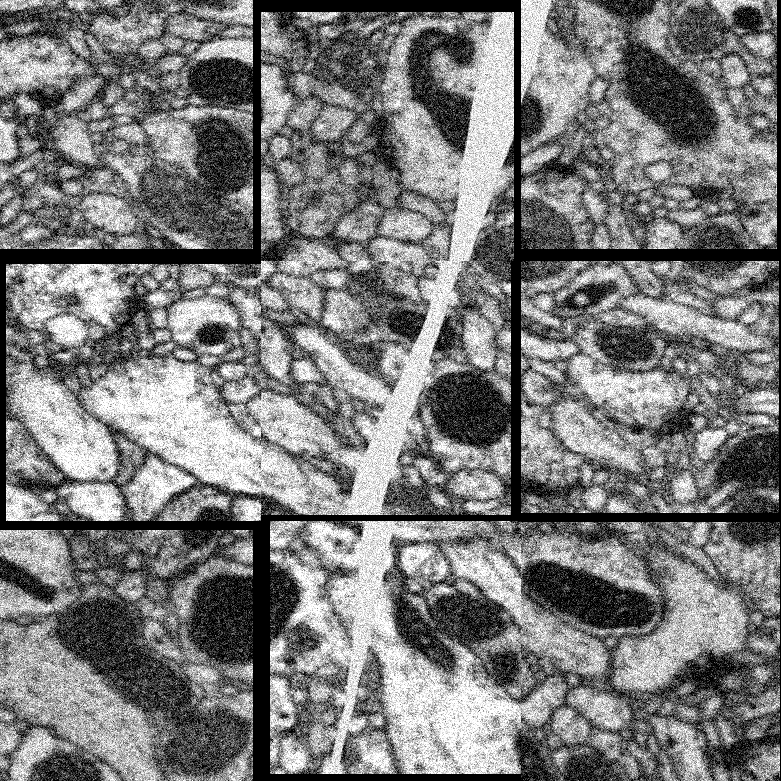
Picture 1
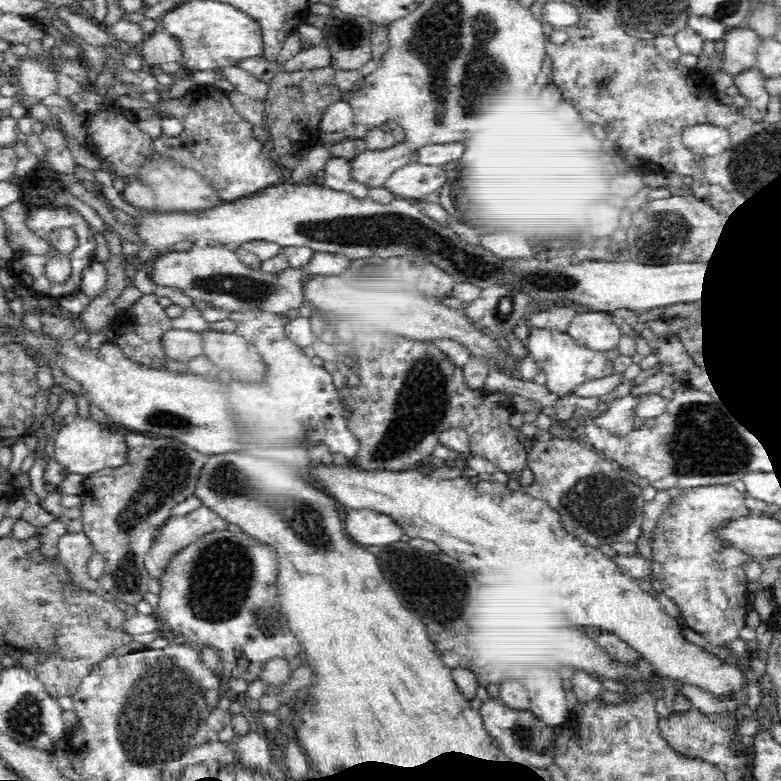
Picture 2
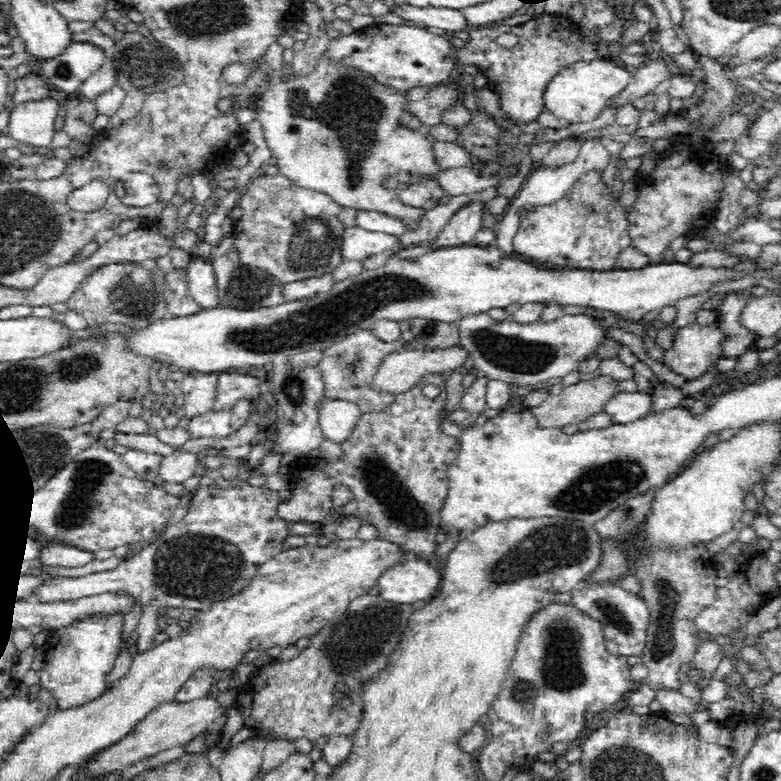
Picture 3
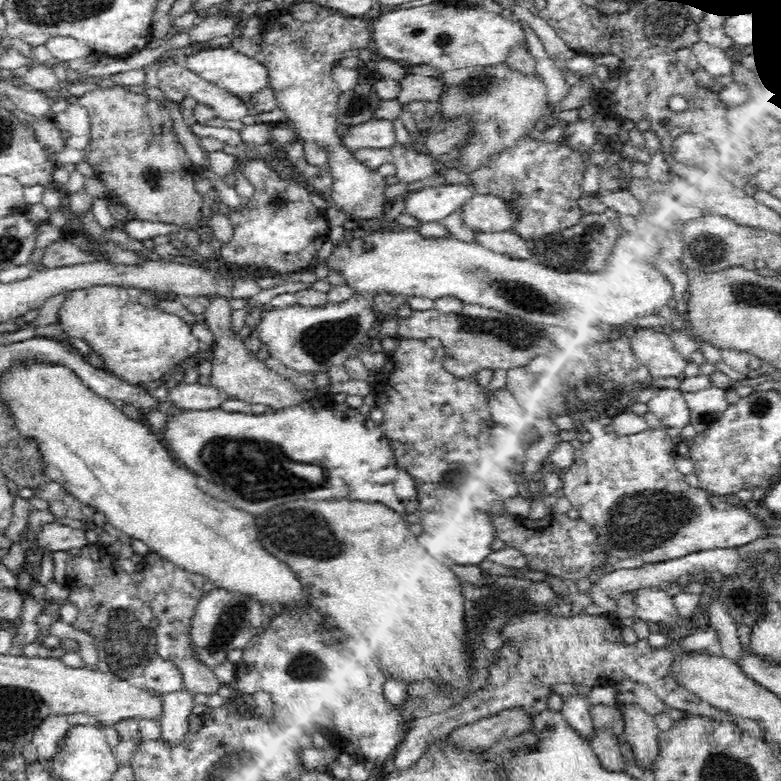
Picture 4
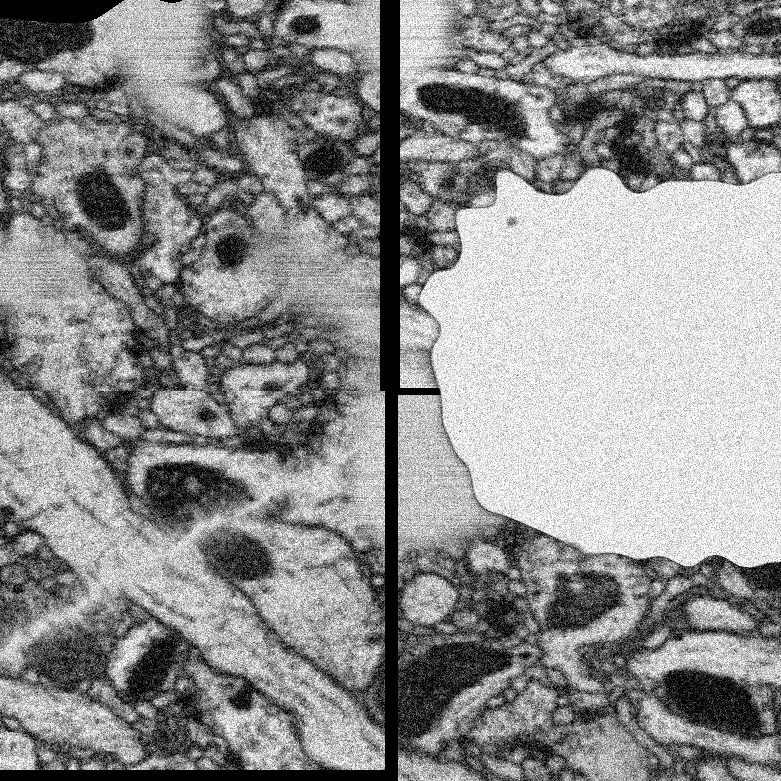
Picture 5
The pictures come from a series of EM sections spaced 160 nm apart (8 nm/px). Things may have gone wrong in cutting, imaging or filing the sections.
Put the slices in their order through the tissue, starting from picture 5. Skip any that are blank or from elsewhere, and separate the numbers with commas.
5, 4, 3, 2, 1

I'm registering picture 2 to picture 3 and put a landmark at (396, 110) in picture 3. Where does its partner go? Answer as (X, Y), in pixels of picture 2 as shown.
(398, 51)

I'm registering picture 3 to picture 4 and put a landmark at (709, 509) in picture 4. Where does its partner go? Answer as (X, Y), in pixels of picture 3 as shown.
(152, 561)

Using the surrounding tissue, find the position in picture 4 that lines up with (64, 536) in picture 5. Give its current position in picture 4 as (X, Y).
(128, 515)

